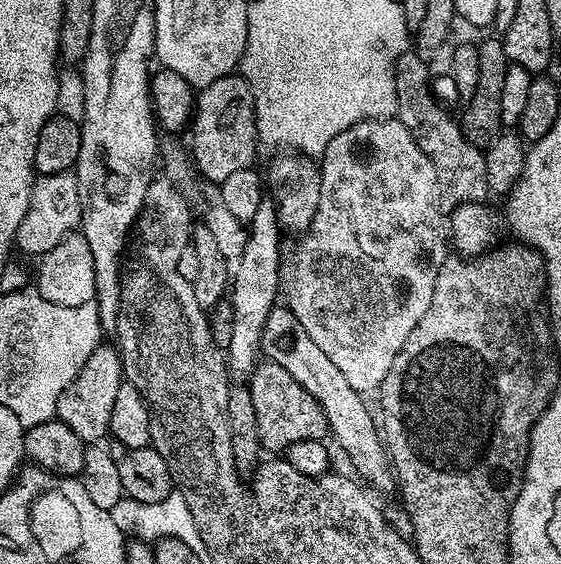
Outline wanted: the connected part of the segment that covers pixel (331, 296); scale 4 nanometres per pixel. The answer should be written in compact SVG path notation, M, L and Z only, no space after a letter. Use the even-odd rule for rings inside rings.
M398 117L369 118L365 122L349 127L345 132L333 136L325 148L321 158L321 200L317 212L311 221L311 229L298 239L299 247L291 258L291 263L286 263L282 271L281 290L288 298L285 299L287 309L301 320L301 328L309 332L313 344L333 360L333 365L345 375L345 380L353 389L360 392L378 391L379 386L389 376L389 368L393 368L393 360L397 360L397 352L409 340L409 332L417 328L417 320L425 316L425 308L429 308L429 300L433 300L433 284L437 280L437 272L441 264L449 256L449 234L445 229L445 214L439 211L439 198L441 202L441 187L437 168L433 168L433 160L421 152L421 148L413 140L409 128L399 122Z

